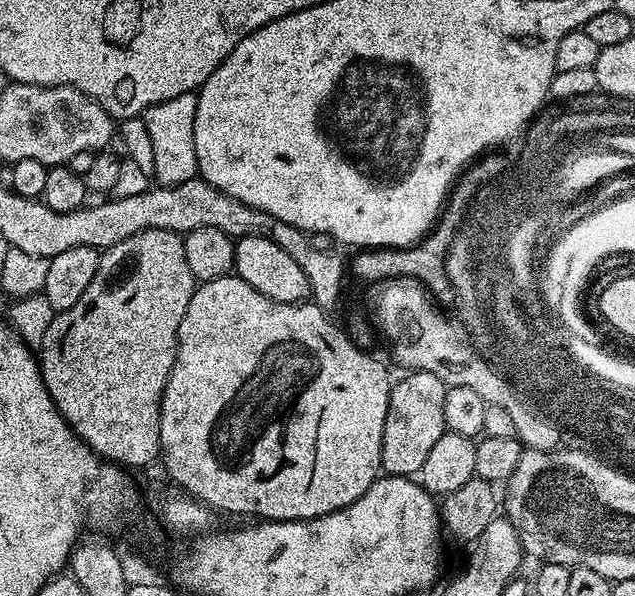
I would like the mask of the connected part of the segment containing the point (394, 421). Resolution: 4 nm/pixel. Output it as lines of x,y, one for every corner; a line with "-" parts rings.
407,372
393,382
388,399
388,419
384,419
382,473
392,477
413,478
421,474
436,439
447,432
444,419
444,395
448,388
431,373

